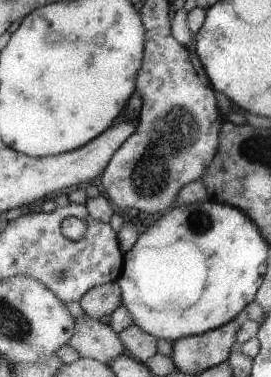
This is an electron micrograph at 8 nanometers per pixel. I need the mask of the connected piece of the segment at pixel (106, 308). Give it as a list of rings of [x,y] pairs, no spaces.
[[[116,280],[92,287],[80,299],[85,315],[94,320],[111,315],[121,304],[121,288]]]

